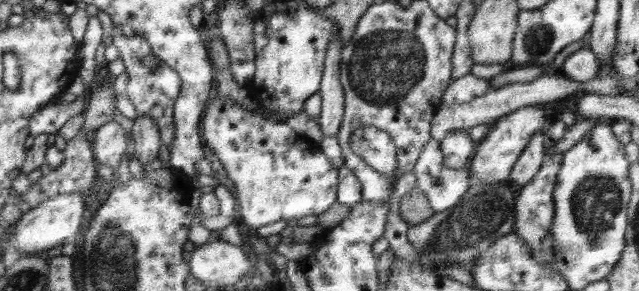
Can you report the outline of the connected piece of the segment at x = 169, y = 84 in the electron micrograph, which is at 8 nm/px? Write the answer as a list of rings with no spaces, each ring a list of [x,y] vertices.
[[[116,24],[109,38],[114,40],[113,42],[120,52],[120,57],[125,63],[126,72],[130,74],[126,93],[129,95],[131,102],[139,115],[152,116],[158,122],[158,128],[161,130],[161,144],[170,146],[174,142],[173,110],[175,101],[180,96],[180,75],[156,56],[152,44],[146,38],[137,34],[134,37],[125,36]]]

